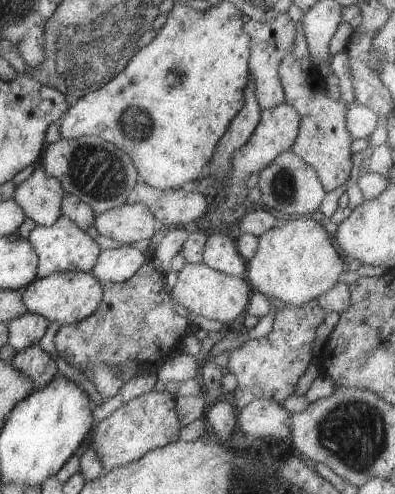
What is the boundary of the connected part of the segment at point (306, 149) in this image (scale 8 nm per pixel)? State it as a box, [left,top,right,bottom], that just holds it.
[277,30,352,192]

